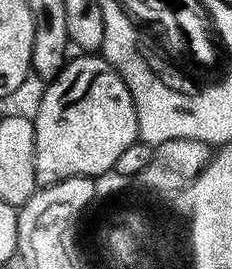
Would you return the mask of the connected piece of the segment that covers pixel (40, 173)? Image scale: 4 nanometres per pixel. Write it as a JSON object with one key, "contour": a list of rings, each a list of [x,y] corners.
{"contour":[[[80,53],[77,59],[69,58],[56,78],[47,84],[40,108],[34,114],[36,136],[34,137],[34,173],[40,187],[73,179],[76,175],[97,177],[111,172],[120,154],[137,142],[140,130],[130,89],[124,84],[124,76],[116,72],[107,58],[99,59],[96,53]]]}

